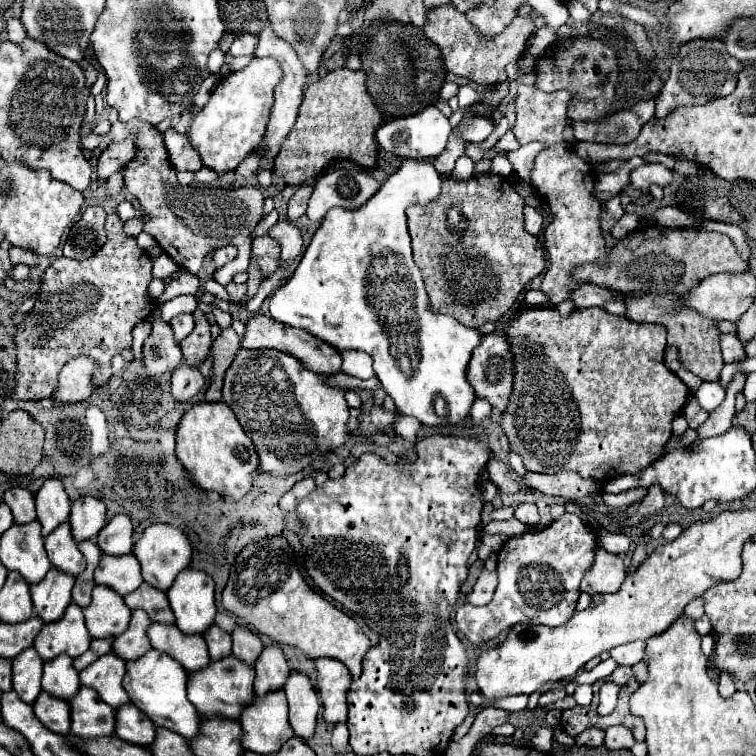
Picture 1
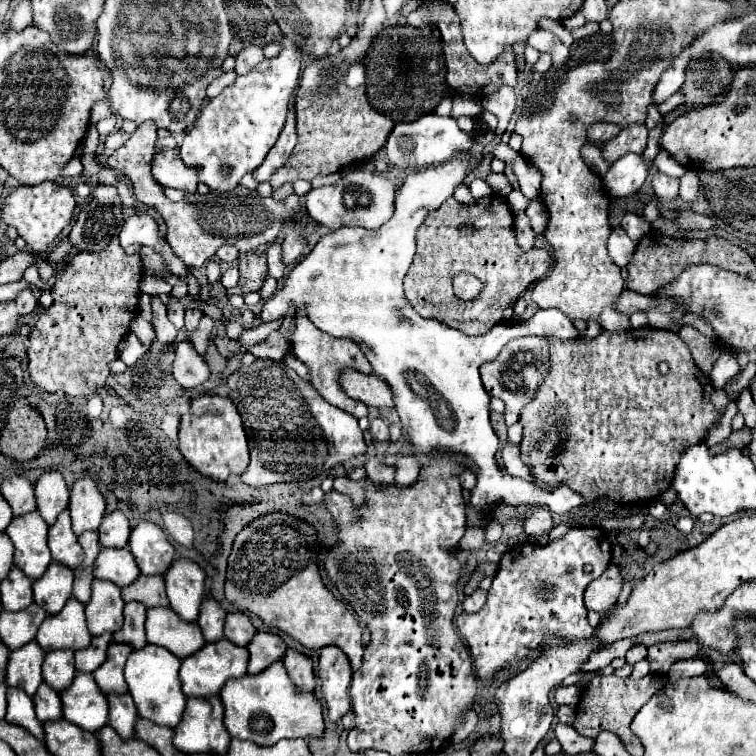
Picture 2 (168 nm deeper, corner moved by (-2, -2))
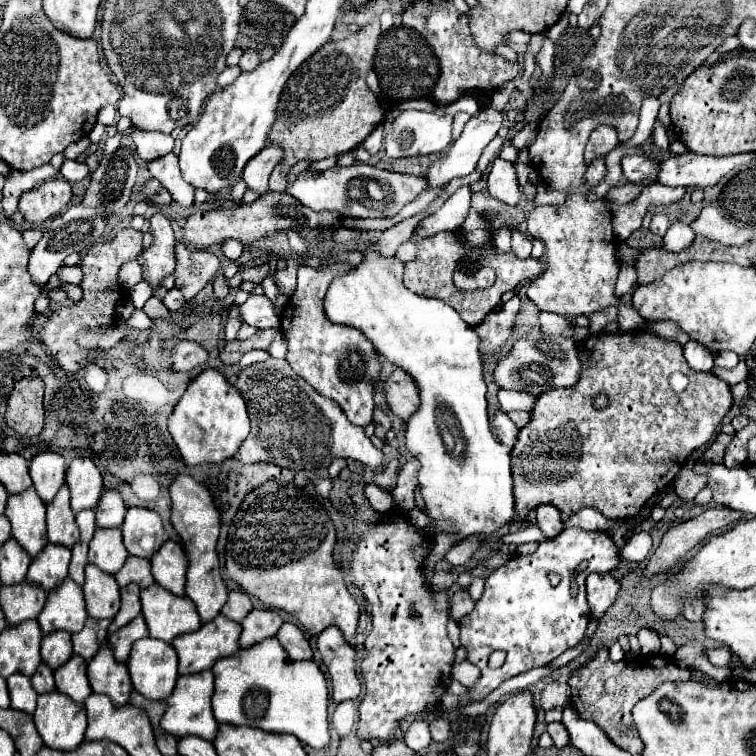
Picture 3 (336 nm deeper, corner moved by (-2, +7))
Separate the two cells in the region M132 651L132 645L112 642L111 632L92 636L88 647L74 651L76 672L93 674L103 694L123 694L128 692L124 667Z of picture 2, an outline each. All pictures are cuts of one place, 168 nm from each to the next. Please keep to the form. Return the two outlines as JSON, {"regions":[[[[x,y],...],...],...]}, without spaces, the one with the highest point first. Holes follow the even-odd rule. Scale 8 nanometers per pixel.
{"regions":[[[[106,632],[99,636],[92,636],[91,643],[88,647],[74,651],[76,672],[93,674],[106,660],[108,647],[111,643],[111,632]]],[[[126,643],[109,644],[106,660],[93,673],[94,681],[103,694],[128,692],[124,667],[132,651],[133,646]]]]}

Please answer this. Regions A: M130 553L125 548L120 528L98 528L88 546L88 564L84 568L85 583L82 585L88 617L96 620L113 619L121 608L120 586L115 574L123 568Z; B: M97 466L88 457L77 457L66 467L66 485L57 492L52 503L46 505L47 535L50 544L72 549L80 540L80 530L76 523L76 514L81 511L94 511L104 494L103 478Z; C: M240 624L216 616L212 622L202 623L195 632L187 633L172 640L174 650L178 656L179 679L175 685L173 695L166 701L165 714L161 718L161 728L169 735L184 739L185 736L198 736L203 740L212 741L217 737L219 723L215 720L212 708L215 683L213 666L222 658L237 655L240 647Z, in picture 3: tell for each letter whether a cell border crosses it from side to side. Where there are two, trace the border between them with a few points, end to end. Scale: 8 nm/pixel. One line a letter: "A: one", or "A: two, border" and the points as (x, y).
A: two, border (88, 563), (93, 563), (103, 571), (114, 575)
B: two, border (66, 484), (69, 491), (70, 510), (75, 515)
C: two, border (211, 670), (207, 669), (205, 671), (198, 671), (195, 674), (180, 675)

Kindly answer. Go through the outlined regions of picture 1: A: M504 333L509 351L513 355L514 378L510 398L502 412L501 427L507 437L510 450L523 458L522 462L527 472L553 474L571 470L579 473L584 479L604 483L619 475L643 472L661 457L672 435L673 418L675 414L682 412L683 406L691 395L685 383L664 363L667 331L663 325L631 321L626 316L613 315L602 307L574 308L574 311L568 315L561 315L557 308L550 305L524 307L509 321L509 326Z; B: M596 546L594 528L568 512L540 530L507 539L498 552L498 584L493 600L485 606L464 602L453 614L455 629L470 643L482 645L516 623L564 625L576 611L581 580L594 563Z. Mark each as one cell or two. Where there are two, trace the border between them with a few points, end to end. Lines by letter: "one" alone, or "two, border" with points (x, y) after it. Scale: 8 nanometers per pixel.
A: one
B: one

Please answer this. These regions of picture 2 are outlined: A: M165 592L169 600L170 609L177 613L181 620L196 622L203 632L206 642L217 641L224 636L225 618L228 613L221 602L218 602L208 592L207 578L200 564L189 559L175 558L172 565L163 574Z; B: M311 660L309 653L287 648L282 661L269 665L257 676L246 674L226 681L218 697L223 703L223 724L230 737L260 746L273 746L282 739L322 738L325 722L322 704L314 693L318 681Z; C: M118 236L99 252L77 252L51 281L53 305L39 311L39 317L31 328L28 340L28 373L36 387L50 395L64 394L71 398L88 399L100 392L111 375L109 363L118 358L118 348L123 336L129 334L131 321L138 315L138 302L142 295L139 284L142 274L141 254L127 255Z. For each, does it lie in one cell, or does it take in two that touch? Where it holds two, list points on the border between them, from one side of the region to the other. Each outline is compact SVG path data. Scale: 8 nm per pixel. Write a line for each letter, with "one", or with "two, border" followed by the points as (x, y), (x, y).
A: two, border (208, 595), (203, 598), (200, 604), (196, 621)
B: two, border (282, 661), (285, 672), (293, 683), (303, 691), (313, 692)
C: one

